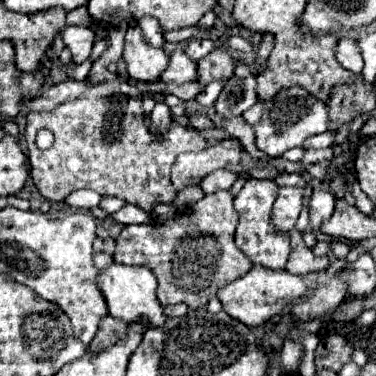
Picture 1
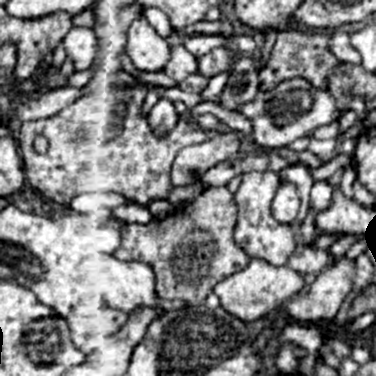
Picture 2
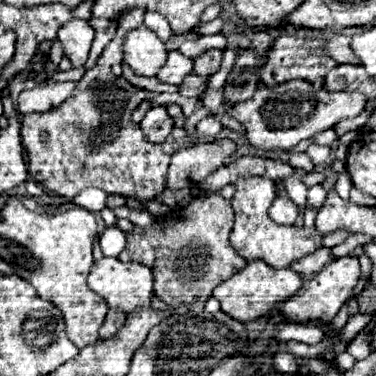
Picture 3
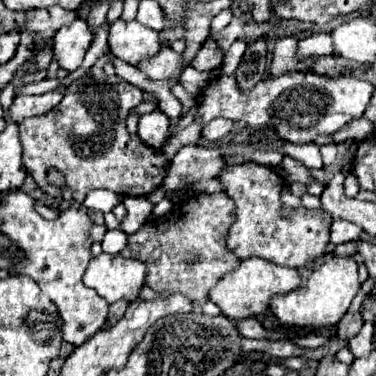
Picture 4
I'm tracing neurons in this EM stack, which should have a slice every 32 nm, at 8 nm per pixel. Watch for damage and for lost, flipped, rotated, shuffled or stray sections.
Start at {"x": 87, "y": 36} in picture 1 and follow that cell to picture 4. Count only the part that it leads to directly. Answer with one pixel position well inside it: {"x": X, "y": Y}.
{"x": 70, "y": 44}

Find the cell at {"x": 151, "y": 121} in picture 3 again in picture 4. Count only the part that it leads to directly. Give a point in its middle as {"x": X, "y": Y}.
{"x": 154, "y": 128}

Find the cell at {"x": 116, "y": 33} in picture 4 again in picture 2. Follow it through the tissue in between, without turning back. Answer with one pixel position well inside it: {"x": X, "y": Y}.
{"x": 148, "y": 51}

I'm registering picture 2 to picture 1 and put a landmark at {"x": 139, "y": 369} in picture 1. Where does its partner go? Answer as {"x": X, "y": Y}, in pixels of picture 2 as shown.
{"x": 141, "y": 362}

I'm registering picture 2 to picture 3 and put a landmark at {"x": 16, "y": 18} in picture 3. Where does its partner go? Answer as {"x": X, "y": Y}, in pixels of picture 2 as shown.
{"x": 19, "y": 28}

